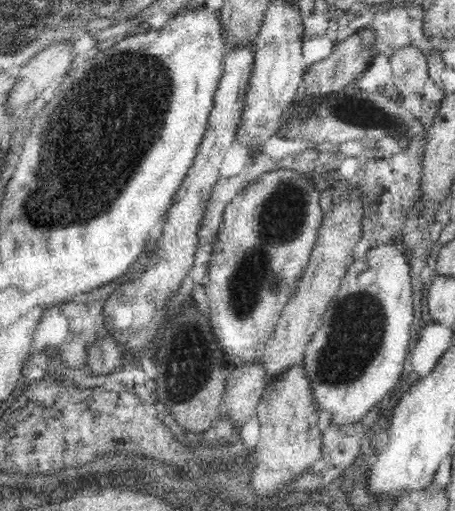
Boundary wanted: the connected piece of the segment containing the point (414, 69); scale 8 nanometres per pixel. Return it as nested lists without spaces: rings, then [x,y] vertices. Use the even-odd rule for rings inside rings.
[[[402,45],[389,56],[393,80],[401,96],[422,95],[429,73],[428,58],[417,45]]]

